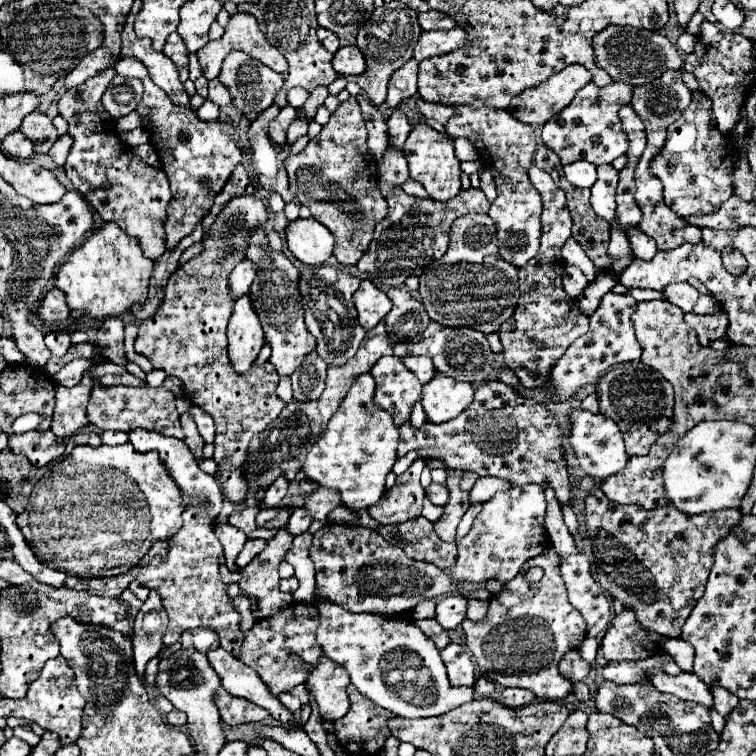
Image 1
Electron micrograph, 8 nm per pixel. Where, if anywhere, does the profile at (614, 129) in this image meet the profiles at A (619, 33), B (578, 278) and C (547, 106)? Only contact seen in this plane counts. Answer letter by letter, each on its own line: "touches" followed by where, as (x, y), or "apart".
A: touches (624, 83)
B: apart
C: touches (568, 104)

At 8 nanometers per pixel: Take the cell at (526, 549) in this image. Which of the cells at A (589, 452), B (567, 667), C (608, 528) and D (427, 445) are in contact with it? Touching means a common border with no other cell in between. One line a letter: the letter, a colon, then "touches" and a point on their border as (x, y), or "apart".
A: apart
B: apart
C: apart
D: touches (526, 484)

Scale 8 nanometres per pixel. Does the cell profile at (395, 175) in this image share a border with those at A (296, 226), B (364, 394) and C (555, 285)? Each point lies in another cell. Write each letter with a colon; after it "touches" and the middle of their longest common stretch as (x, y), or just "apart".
A: apart
B: apart
C: apart

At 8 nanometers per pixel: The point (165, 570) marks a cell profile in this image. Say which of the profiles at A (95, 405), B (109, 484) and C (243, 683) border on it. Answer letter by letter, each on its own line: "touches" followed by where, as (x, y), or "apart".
A: touches (157, 432)
B: touches (171, 476)
C: touches (229, 653)

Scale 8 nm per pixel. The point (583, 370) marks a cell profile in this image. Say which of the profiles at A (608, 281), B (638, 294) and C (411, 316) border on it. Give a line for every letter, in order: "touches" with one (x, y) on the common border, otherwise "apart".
A: touches (599, 303)
B: touches (632, 297)
C: apart

